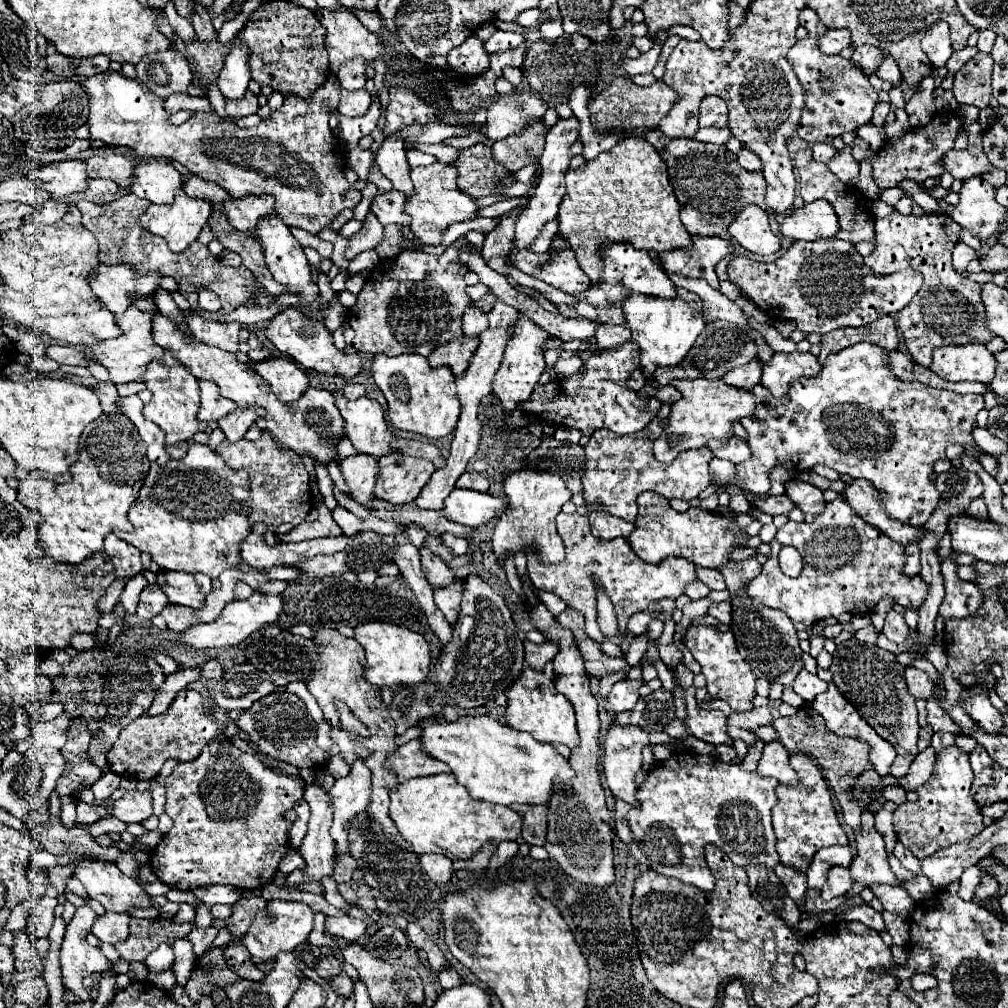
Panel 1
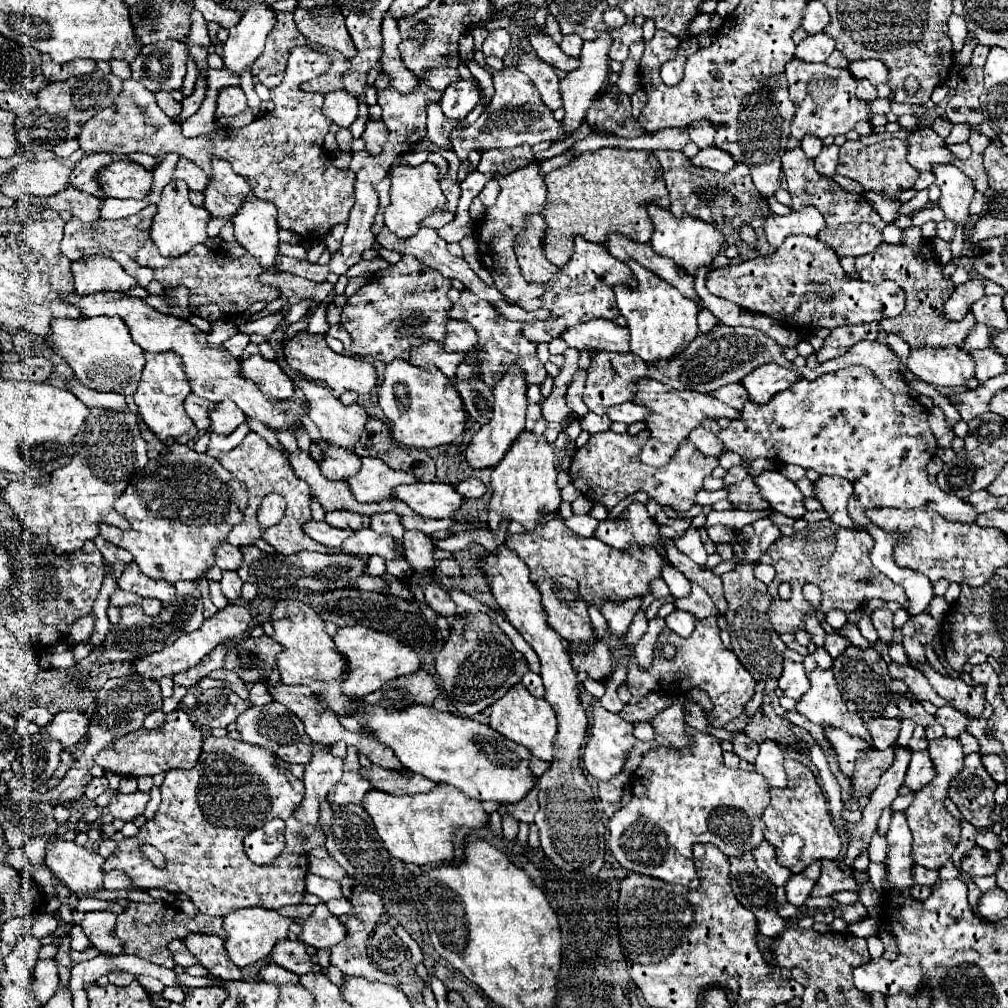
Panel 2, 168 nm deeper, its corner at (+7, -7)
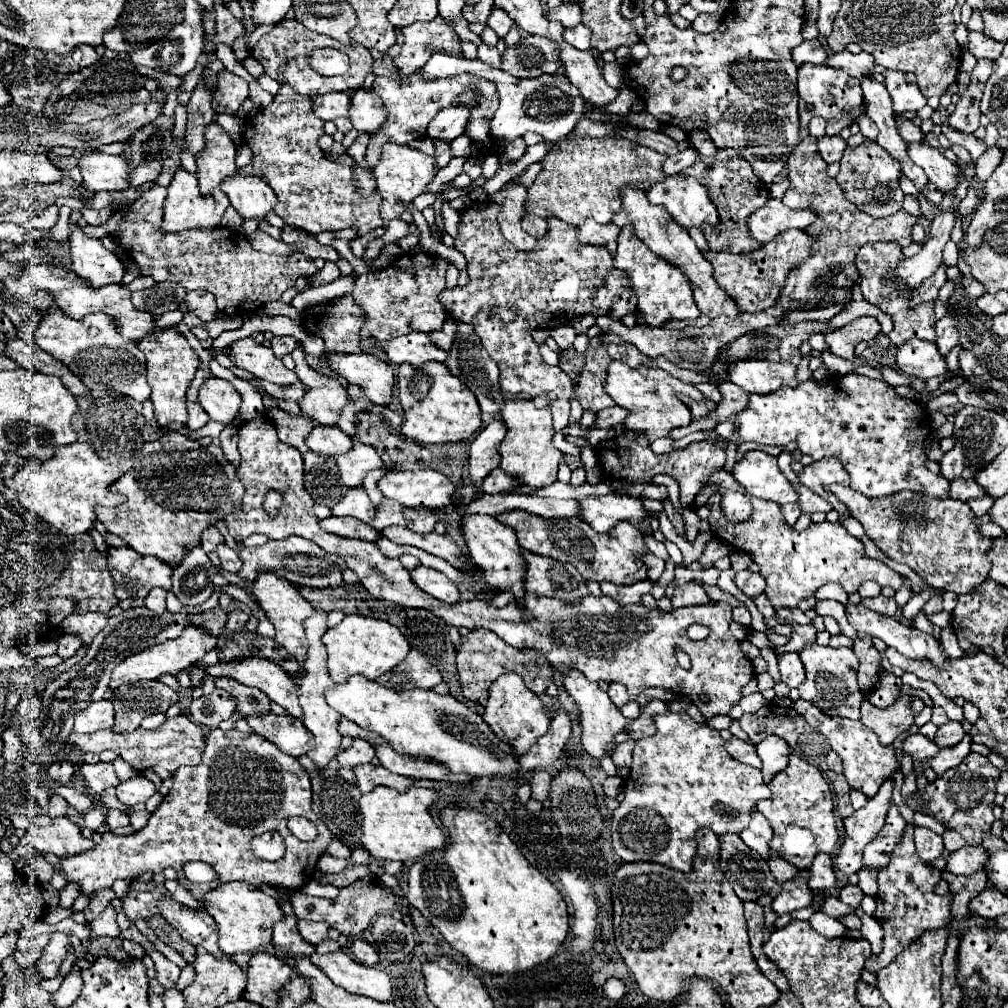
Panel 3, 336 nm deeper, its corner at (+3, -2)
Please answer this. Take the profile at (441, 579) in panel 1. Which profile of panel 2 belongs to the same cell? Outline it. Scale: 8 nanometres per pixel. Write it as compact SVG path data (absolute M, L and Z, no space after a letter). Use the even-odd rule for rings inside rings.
M406 531L404 533L404 545L406 545L406 559L414 565L414 571L424 571L434 567L434 545L432 539L420 531Z

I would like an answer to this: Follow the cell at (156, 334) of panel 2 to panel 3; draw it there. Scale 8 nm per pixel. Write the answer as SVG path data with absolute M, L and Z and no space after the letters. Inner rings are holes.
M30 264L28 268L22 270L20 278L18 280L12 280L12 278L6 278L6 286L12 294L16 294L18 298L26 300L30 298L32 292L36 290L48 290L52 292L54 300L56 300L56 306L60 310L64 310L64 314L80 320L84 318L86 314L90 312L104 312L104 314L110 314L114 316L118 322L120 322L120 332L124 338L128 340L142 340L142 338L148 338L150 334L156 334L158 330L164 330L164 328L158 328L156 326L156 318L152 314L146 314L146 312L140 312L132 306L130 302L130 290L124 288L124 286L102 286L102 288L92 288L86 280L78 278L74 272L70 270L62 270L58 266L52 266L52 264Z

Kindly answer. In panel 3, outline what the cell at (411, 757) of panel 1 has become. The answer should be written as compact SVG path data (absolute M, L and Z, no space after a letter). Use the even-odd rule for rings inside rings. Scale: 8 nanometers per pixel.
M360 764L354 768L354 774L358 780L360 792L370 792L374 786L388 786L398 792L406 792L414 782L412 778L404 778L404 776L388 772L380 764Z

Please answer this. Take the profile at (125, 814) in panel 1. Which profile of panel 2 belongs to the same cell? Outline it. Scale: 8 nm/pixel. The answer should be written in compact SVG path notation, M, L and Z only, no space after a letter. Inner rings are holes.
M136 791L136 793L128 793L128 795L114 795L108 809L114 815L114 819L122 819L122 821L132 821L136 815L144 813L146 803L150 801L148 793Z

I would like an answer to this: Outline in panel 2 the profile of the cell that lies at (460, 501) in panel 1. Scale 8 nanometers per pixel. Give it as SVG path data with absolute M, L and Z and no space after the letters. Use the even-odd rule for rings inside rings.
M412 483L412 485L398 485L392 495L404 503L408 503L408 507L422 515L422 517L430 517L430 519L446 519L452 517L456 513L456 509L462 505L462 495L458 495L458 491L448 485L448 483Z

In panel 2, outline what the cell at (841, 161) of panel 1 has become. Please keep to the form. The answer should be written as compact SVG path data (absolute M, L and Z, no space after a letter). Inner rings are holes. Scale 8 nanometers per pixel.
M838 145L822 147L820 155L816 157L816 169L818 169L818 173L826 175L826 177L832 177L834 171L836 171L836 165L838 165Z

